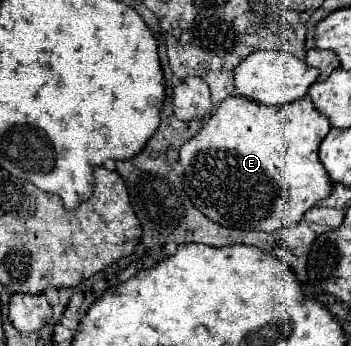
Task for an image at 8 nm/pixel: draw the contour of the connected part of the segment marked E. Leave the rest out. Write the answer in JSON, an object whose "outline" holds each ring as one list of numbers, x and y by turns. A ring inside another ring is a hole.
{"outline":[[228,96,218,108,216,112,204,122,200,124,200,130,196,132,196,136,192,136,190,140,186,140,180,148,180,164,184,168,184,190,188,194,188,198,192,200,194,206,200,208,200,212,204,216,208,216,212,222,216,224,222,224,222,226,228,226,228,228,240,228,240,230,262,230,262,232,274,232,274,230,280,230,284,226,290,226,290,224,296,224,302,220,304,212,314,206,316,202,320,202,322,198,326,198,330,192,332,192,332,182,324,170,324,166,320,164,318,160,318,146,320,142,324,140,324,136,328,134,330,130,330,122,326,118,322,118,316,110,314,110,314,104,308,96,292,102,292,104,282,104,282,106,266,106,266,104,258,104,254,100,248,100,248,98,242,98,242,96],[270,186,276,186,274,194,272,192,266,192]]}

